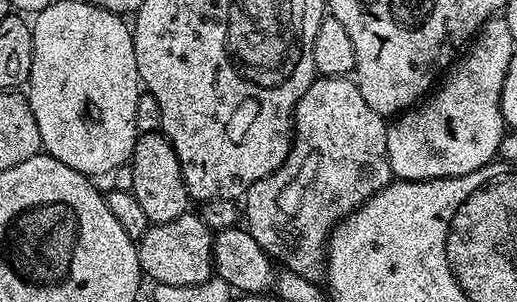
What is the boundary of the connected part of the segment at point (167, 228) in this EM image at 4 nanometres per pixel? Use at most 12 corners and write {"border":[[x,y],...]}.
{"border":[[195,211],[148,227],[140,271],[156,284],[213,279],[213,232]]}

